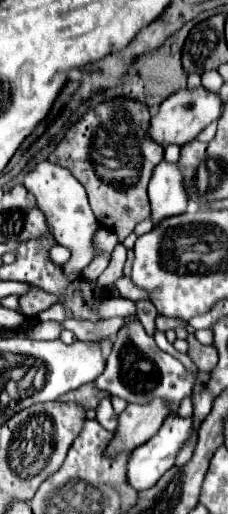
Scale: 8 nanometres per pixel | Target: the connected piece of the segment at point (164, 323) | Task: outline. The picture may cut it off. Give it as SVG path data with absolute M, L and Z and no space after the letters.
M160 315L156 319L156 326L159 327L160 331L166 332L170 329L177 327L186 327L187 322L179 317L170 318L164 315Z

